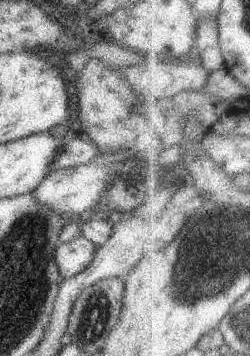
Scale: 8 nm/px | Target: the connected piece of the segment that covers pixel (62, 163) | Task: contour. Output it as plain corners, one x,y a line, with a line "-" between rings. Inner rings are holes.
74,134
65,140
60,154
54,158
54,164
50,166
50,171
87,165
98,155
106,156
106,153
100,150
96,143

